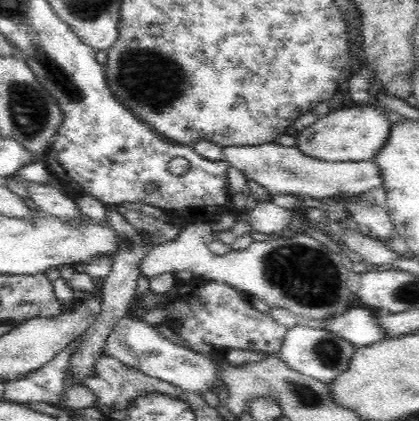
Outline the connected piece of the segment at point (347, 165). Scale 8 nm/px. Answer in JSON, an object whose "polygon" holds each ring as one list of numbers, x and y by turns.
{"polygon":[[276,142,259,146,223,148,224,160,241,170,248,179,264,186,270,195,293,194,312,198,328,198,334,194,360,195,383,184,375,159,360,162,326,162,298,151,296,146,286,147]]}

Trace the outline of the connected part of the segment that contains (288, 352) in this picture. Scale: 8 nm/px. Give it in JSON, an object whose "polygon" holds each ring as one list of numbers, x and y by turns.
{"polygon":[[308,323,296,324,289,328,278,353,292,370,328,384,335,381,335,378,348,368,353,354,354,346,351,342,334,335,321,326]]}

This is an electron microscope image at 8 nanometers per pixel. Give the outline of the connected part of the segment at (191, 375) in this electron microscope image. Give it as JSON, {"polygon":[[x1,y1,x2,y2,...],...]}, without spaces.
{"polygon":[[126,316,118,321,112,332,108,335,101,352,120,360,132,369,138,369,148,376,165,380,191,393,200,394,204,390,210,391,212,387,225,388,219,378,219,364,214,357,202,356,187,347,176,345,162,337,145,321]]}

